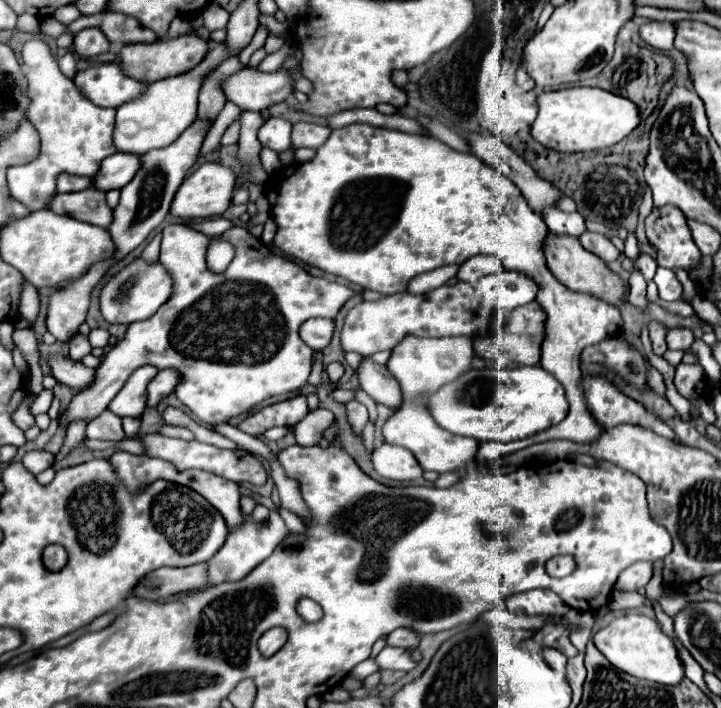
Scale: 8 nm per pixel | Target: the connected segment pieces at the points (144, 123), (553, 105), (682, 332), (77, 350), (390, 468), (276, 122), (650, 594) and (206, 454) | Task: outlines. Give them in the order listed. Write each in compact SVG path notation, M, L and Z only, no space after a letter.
M218 46L210 50L200 66L194 70L170 76L150 84L148 94L120 106L116 110L116 128L114 128L114 144L120 152L128 154L146 154L152 148L164 148L172 144L192 122L196 122L196 108L198 108L198 90L202 86L202 76L222 64L228 58L226 46Z
M572 86L538 96L538 116L530 132L540 144L558 152L590 152L618 144L638 124L638 106L628 98L602 88Z
M678 326L678 328L672 328L668 332L666 340L668 340L668 348L670 350L686 350L686 348L690 348L694 344L696 338L694 338L694 332L690 328Z
M76 334L76 336L70 340L70 358L72 358L72 360L80 360L82 356L90 354L90 350L92 350L92 346L90 346L90 342L88 342L86 336Z
M382 444L380 448L374 450L372 462L374 462L374 470L382 478L388 478L388 480L408 482L408 480L416 480L422 476L422 468L412 456L412 452L400 446Z
M268 118L266 124L258 130L258 140L262 146L274 150L276 154L292 148L292 124L284 118Z
M658 560L654 564L654 573L650 582L647 584L646 596L650 600L659 600L660 596L662 596L662 576L661 572L663 569L663 560Z
M148 434L148 436L142 436L142 442L146 444L146 450L148 450L148 456L156 456L156 458L162 458L162 460L168 460L172 462L178 470L188 470L188 468L200 468L200 470L208 470L212 474L218 474L218 476L224 476L232 482L250 482L250 484L264 484L266 482L266 470L262 468L260 460L256 460L252 454L244 452L244 450L222 450L222 448L216 448L216 446L210 446L210 444L202 444L198 440L192 440L192 442L186 442L186 440L178 440L178 438L168 438L168 436L162 436L162 434Z

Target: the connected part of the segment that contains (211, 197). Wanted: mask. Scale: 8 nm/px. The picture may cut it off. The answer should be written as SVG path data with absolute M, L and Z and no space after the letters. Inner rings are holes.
M206 162L196 172L192 172L182 186L178 188L170 214L180 218L212 218L224 214L232 204L232 192L236 188L236 174L232 168L218 164L218 162Z

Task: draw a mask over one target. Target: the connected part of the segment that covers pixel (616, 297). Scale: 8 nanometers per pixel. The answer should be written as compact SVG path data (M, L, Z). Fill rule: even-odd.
M548 230L548 236L544 238L544 258L546 258L548 270L566 288L570 288L574 292L590 292L590 294L594 294L594 296L598 296L598 298L606 300L608 304L614 304L614 306L620 304L620 298L624 294L622 280L614 272L610 272L606 268L606 264L600 258L596 258L596 254L584 250L584 246L580 246L580 240L576 236L552 234Z

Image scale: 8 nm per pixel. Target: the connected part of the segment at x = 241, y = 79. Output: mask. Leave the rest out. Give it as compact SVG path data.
M242 68L222 82L222 92L240 110L264 110L292 94L292 78L284 68L274 74Z

